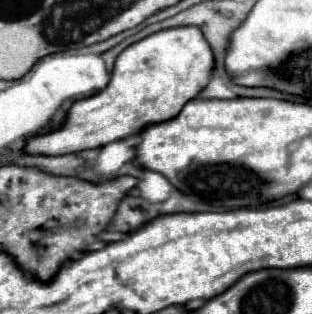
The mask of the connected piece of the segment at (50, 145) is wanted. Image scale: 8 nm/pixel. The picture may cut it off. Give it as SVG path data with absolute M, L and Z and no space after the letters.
M196 27L164 29L148 35L146 39L124 49L112 71L112 79L100 93L74 101L64 125L56 131L34 135L24 143L28 155L66 155L84 149L98 149L106 143L136 135L136 129L144 129L152 121L168 121L180 113L184 101L194 99L200 89L212 77L214 57L208 41L200 37Z

